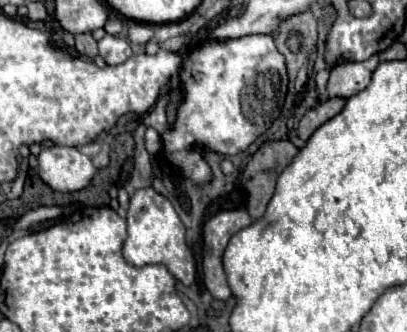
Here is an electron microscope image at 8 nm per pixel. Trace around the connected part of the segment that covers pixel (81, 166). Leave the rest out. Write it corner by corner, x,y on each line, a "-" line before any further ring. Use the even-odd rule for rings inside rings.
52,146
38,154
40,178
58,192
76,192
90,184
96,168
78,148

